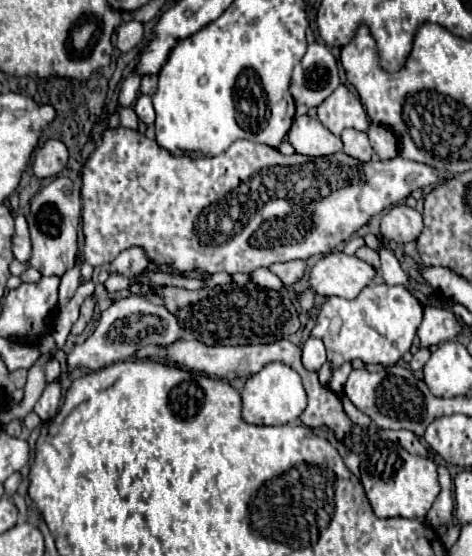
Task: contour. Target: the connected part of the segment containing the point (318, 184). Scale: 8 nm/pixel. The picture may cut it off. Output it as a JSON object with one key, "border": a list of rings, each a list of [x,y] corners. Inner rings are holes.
{"border":[[[106,127],[102,131],[102,137],[98,141],[98,145],[94,147],[94,151],[90,153],[84,169],[82,169],[82,233],[84,233],[84,259],[86,263],[90,263],[92,267],[98,265],[106,265],[110,263],[114,257],[118,257],[124,249],[130,247],[142,247],[146,251],[146,257],[150,263],[158,265],[158,267],[170,267],[172,271],[180,271],[180,273],[188,273],[188,271],[196,271],[196,273],[252,273],[258,267],[268,267],[272,263],[278,261],[292,261],[292,259],[308,259],[312,255],[326,255],[330,253],[336,245],[344,243],[350,239],[352,233],[356,233],[362,225],[366,225],[370,221],[370,217],[382,213],[384,209],[396,205],[398,201],[406,199],[414,189],[426,187],[426,185],[436,185],[440,181],[440,177],[448,177],[444,171],[436,171],[428,165],[416,163],[416,161],[408,161],[402,157],[394,157],[390,161],[370,161],[370,163],[362,163],[346,153],[334,153],[330,155],[330,179],[328,175],[324,175],[324,169],[316,169],[314,167],[314,159],[312,157],[304,157],[304,155],[282,155],[278,149],[270,147],[270,145],[262,145],[262,143],[252,143],[246,139],[238,139],[234,141],[222,155],[216,157],[198,157],[192,159],[188,155],[182,157],[174,157],[170,155],[166,149],[158,147],[156,141],[148,139],[146,135],[142,135],[140,131],[130,131],[126,127]],[[286,201],[292,205],[292,211],[286,215]]]}

